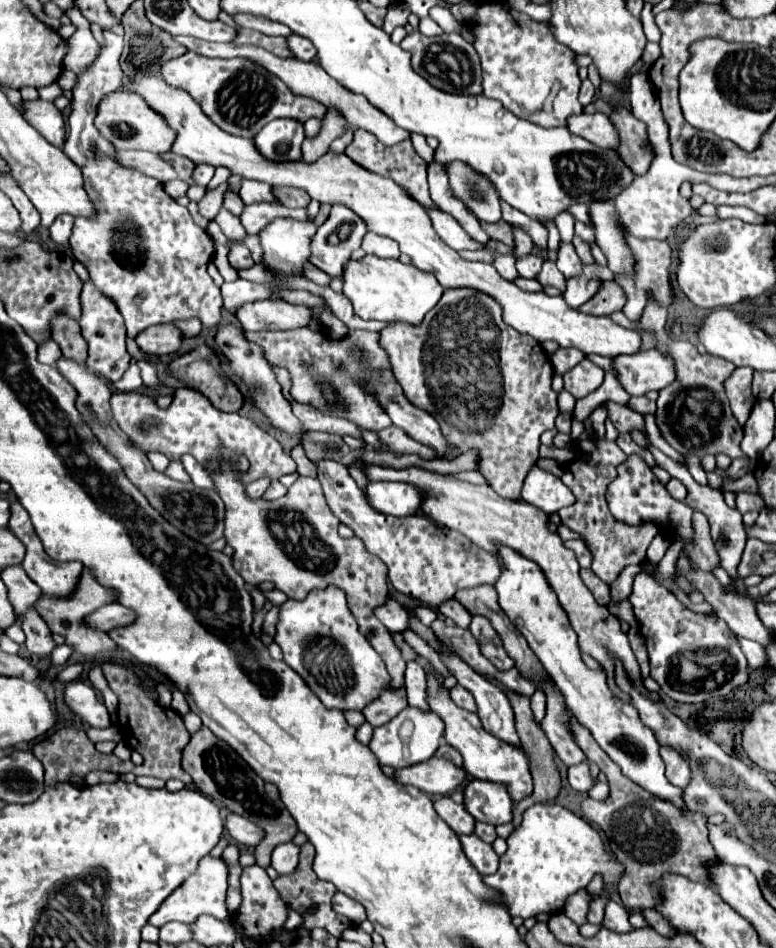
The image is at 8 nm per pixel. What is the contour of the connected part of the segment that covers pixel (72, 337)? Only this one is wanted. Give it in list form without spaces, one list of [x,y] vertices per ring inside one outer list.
[[[59,314],[55,320],[51,320],[51,338],[59,344],[65,356],[71,356],[83,364],[87,358],[87,342],[83,340],[81,328],[73,318]]]

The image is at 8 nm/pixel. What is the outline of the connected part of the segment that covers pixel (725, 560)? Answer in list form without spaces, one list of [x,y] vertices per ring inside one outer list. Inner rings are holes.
[[[647,442],[647,450],[653,454],[655,462],[657,462],[661,468],[665,468],[667,472],[671,472],[673,478],[677,478],[677,480],[681,480],[681,482],[685,484],[685,488],[687,488],[687,492],[689,492],[687,498],[685,498],[685,504],[687,504],[689,508],[693,508],[693,510],[703,512],[703,514],[709,518],[711,538],[713,538],[715,548],[717,548],[717,554],[719,554],[719,564],[721,564],[721,568],[725,568],[725,572],[729,574],[729,578],[731,578],[733,582],[737,582],[737,580],[739,580],[737,566],[739,566],[739,562],[741,562],[741,554],[743,554],[745,540],[747,540],[747,532],[745,532],[745,526],[743,526],[743,520],[741,520],[741,512],[739,512],[739,510],[731,510],[731,508],[725,504],[723,494],[721,494],[719,490],[713,490],[713,488],[709,488],[709,486],[697,484],[697,482],[691,478],[691,474],[687,472],[687,466],[681,466],[681,464],[673,462],[671,458],[667,458],[667,456],[665,456],[661,450],[657,450],[651,442]]]

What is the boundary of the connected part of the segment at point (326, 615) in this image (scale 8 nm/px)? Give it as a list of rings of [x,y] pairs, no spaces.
[[[315,588],[303,600],[285,600],[279,606],[275,642],[281,646],[287,666],[299,672],[327,708],[361,710],[377,698],[389,678],[383,658],[359,632],[357,620],[339,588]]]

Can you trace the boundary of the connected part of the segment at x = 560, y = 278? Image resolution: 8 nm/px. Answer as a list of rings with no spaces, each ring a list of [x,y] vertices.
[[[545,262],[541,274],[537,276],[537,280],[539,280],[543,286],[555,286],[555,288],[559,288],[561,292],[563,292],[563,288],[565,288],[565,276],[557,270],[555,262]]]

